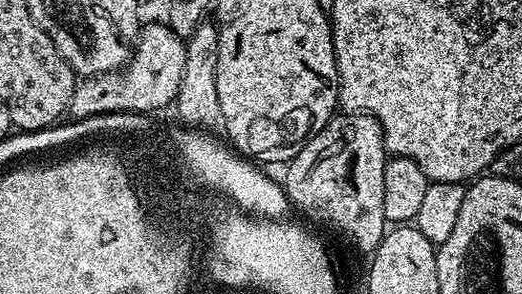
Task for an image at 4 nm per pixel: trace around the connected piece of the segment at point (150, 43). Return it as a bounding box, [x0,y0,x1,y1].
[67,22,186,119]

